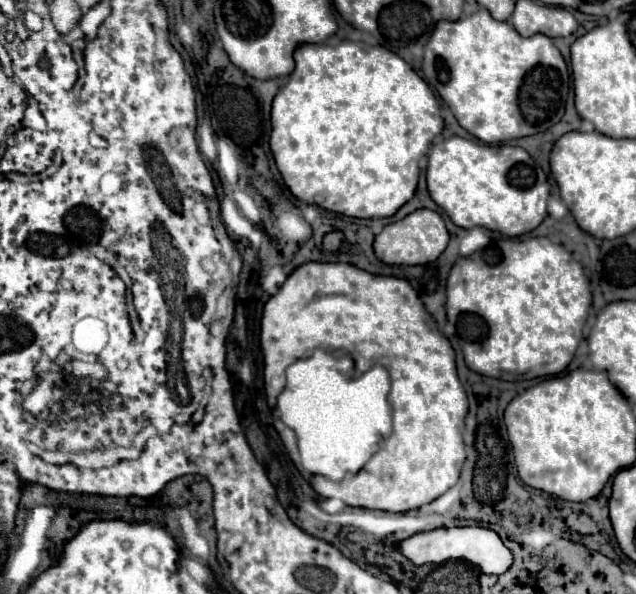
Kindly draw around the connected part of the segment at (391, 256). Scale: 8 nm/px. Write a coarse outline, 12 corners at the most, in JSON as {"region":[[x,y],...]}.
{"region":[[418,209],[376,235],[388,265],[436,261],[448,245],[440,213]]}

